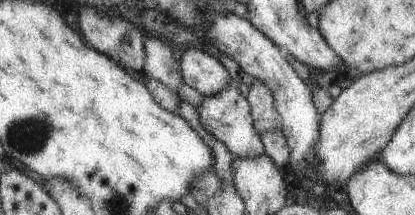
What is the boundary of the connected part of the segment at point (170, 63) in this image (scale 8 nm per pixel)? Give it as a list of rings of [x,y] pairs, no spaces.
[[[147,37],[145,48],[146,62],[143,63],[143,74],[147,79],[156,79],[174,94],[177,93],[182,85],[182,79],[175,69],[175,59],[171,49],[157,37]]]

